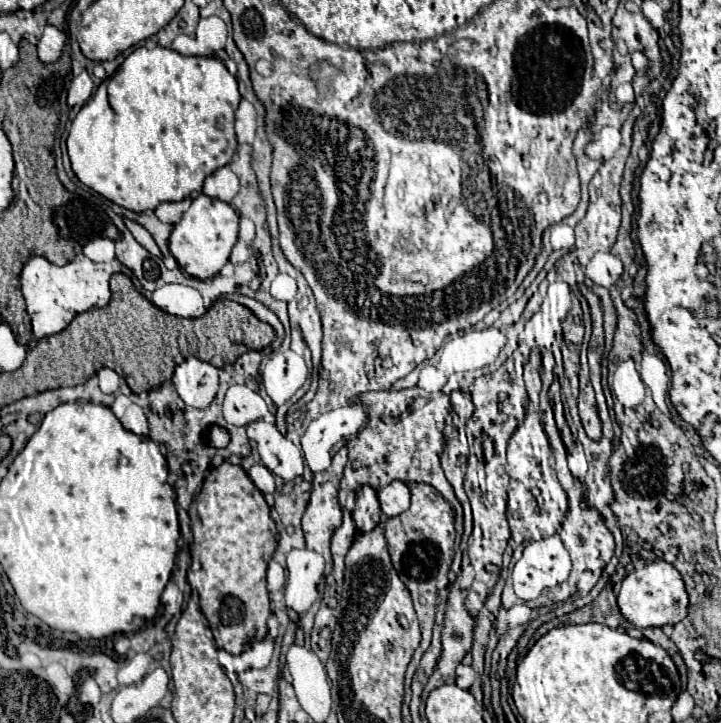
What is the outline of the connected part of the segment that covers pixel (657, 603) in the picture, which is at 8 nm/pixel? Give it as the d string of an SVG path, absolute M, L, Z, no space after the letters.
M652 561L642 569L628 573L618 593L618 607L622 615L636 627L662 627L676 625L688 613L688 593L684 589L682 575L672 563Z

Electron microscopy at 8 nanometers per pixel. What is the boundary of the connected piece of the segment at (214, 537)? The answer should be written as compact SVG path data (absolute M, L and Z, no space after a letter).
M224 461L220 467L210 469L204 479L202 491L194 498L188 511L193 533L192 565L188 569L188 583L200 595L200 609L210 623L214 633L214 641L220 649L238 655L246 651L254 641L262 641L268 633L266 621L270 617L270 599L266 589L266 569L272 553L276 549L276 523L270 517L270 507L264 501L264 495L240 465L232 465Z

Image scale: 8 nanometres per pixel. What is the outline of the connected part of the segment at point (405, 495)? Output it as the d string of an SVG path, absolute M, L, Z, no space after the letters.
M392 481L378 493L384 517L394 517L410 507L410 489L402 481Z

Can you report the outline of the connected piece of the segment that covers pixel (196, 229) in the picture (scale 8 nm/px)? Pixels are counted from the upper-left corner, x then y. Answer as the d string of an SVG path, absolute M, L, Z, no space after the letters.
M198 195L182 219L174 225L170 235L170 251L180 269L196 279L214 277L228 261L232 247L238 241L238 215L230 203Z

